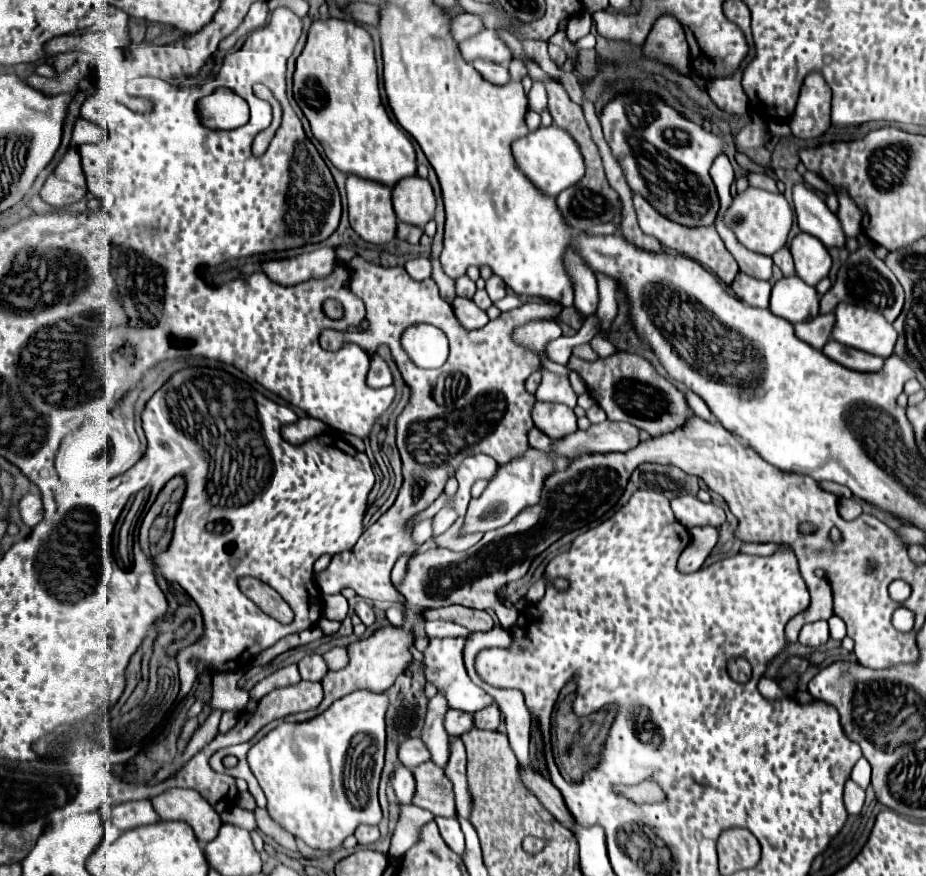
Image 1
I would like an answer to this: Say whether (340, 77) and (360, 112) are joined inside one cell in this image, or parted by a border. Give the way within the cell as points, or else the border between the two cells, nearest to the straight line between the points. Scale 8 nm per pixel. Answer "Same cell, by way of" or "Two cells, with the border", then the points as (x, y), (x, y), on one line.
Same cell, by way of (360, 110)

